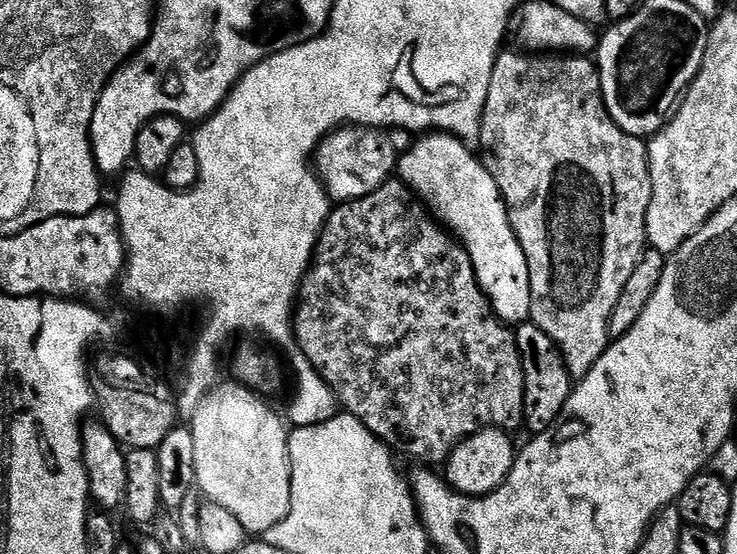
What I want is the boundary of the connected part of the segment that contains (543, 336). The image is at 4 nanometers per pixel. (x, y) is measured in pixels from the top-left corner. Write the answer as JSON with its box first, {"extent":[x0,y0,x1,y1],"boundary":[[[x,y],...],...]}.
{"extent":[514,322,574,433],"boundary":[[[525,322],[515,329],[514,335],[524,371],[524,418],[522,424],[525,429],[529,428],[529,433],[544,432],[562,414],[562,410],[568,401],[568,395],[574,387],[574,376],[572,380],[571,374],[568,373],[569,361],[564,359],[559,346],[553,342],[550,334],[546,334],[546,330],[542,330],[538,324]]]}

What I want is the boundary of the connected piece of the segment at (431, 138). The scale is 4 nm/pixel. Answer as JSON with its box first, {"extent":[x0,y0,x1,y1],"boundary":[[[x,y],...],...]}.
{"extent":[398,130,508,245],"boundary":[[[436,130],[417,140],[420,141],[405,156],[403,153],[399,157],[398,176],[423,201],[427,211],[461,241],[464,239],[465,245],[475,240],[492,240],[506,232],[508,210],[483,159],[463,140],[446,132]]]}

